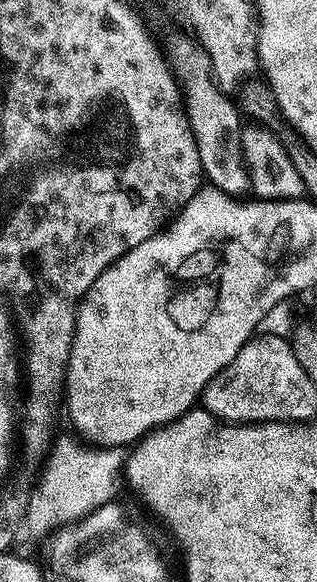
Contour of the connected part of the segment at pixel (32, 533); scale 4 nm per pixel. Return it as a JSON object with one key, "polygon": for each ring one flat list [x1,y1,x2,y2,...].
{"polygon":[[59,435,52,443,47,458,41,467,41,471,31,494,26,499,26,505,22,510,22,526,28,529,28,534,32,538,44,538,47,534,55,535,81,522,90,512,102,508,106,503,113,501,116,496,116,488,120,485,124,454,119,447,93,447,78,441,73,435]]}

